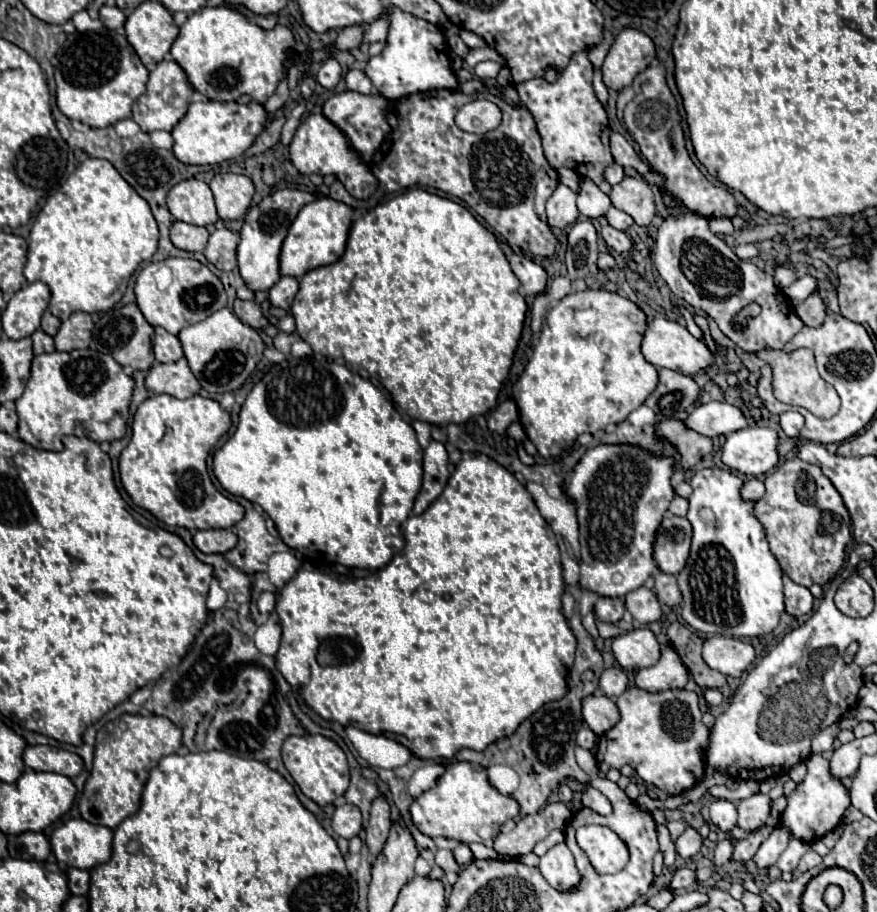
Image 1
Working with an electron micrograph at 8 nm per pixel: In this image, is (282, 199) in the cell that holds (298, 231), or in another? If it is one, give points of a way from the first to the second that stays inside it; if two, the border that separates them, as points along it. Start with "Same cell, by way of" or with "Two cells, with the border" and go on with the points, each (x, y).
Two cells, with the border (282, 277), (279, 272), (279, 254), (289, 226), (297, 217), (299, 210), (305, 204), (314, 202), (317, 196)

